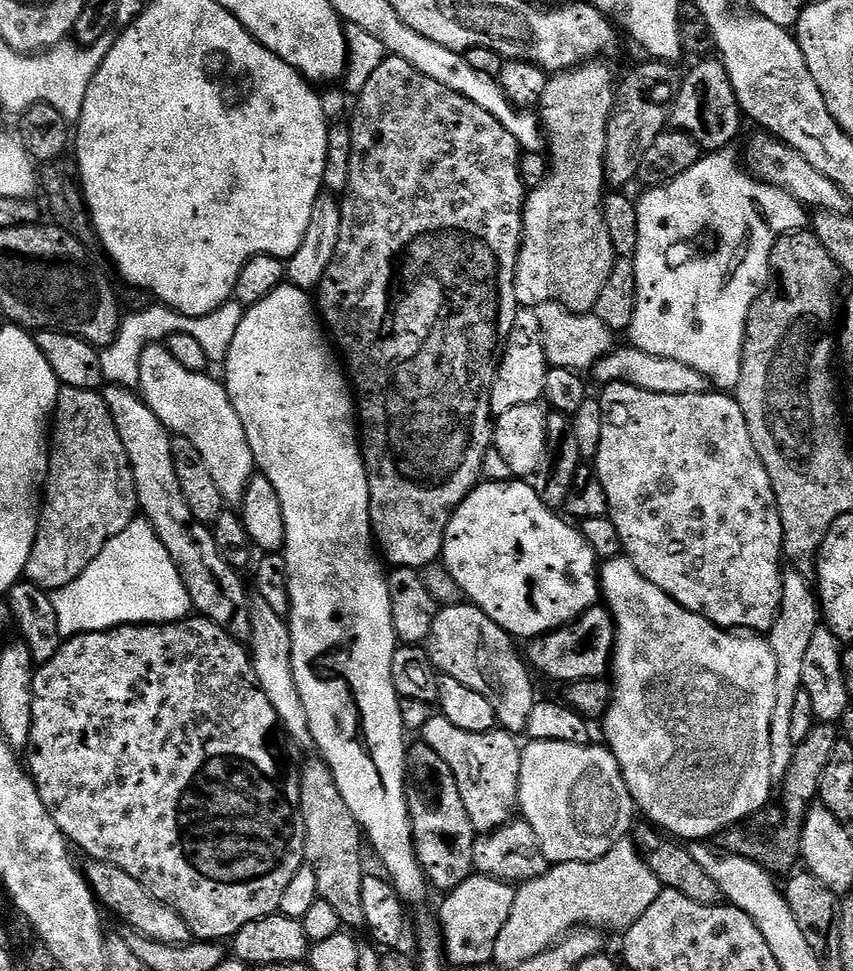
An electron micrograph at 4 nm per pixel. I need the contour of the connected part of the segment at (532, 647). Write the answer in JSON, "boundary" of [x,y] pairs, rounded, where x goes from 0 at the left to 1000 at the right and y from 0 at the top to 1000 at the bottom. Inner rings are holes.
{"boundary":[[[700,624],[683,630],[673,643],[651,647],[634,655],[618,660],[617,676],[626,685],[627,691],[657,700],[661,704],[672,704],[675,700],[696,698],[702,700],[714,695],[717,686],[717,670],[722,664],[722,643],[712,625]]]}

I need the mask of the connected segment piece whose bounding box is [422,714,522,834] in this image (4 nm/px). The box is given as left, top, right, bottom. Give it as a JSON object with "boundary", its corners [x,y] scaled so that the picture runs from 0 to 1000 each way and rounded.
{"boundary":[[[509,735],[499,744],[496,765],[504,767],[519,781],[523,789],[532,793],[537,818],[546,826],[546,838],[559,858],[576,859],[606,839],[610,827],[610,777],[612,766],[601,755],[590,752],[547,754],[537,752],[532,744]]]}

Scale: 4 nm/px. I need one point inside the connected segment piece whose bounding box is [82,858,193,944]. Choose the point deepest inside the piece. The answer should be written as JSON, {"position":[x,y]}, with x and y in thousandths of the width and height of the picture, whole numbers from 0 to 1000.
{"position":[148,924]}

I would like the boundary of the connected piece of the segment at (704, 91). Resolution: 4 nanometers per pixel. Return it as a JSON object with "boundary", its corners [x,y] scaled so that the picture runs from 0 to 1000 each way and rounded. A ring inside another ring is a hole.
{"boundary":[[[825,62],[814,67],[807,76],[804,74],[787,106],[785,128],[791,135],[809,138],[826,158],[848,157],[859,151],[858,147],[868,140],[868,131],[875,128],[875,120],[868,114],[856,76],[851,76],[851,68],[845,62]]]}

